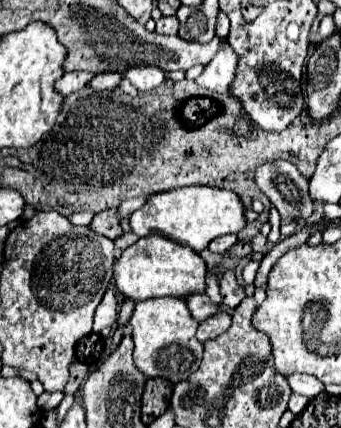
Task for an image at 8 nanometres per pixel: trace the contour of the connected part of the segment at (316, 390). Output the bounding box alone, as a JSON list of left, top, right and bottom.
[287,374,325,398]

